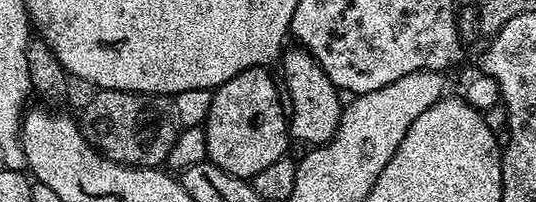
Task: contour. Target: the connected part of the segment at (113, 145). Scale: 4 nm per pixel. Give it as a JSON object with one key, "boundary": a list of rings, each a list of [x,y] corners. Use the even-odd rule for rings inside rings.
{"boundary":[[[100,89],[92,92],[87,106],[81,116],[81,128],[85,139],[110,161],[119,165],[133,165],[136,169],[154,169],[166,162],[169,151],[179,139],[181,126],[175,119],[175,102],[170,96],[156,95],[154,93],[130,93],[116,89]]]}

